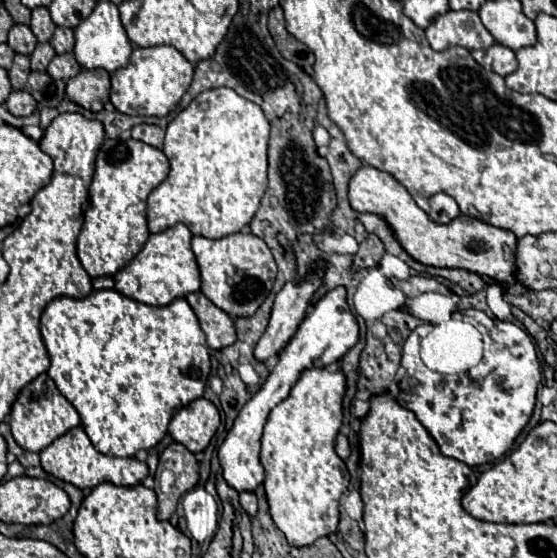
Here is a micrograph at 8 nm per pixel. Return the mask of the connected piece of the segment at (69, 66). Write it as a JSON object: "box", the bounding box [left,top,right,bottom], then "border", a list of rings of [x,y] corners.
{"box":[48,53,80,81],"border":[[[64,53],[64,55],[56,55],[50,65],[48,65],[48,75],[52,79],[62,79],[62,81],[68,81],[70,77],[78,75],[80,71],[80,63],[76,61],[76,57],[72,53]]]}

